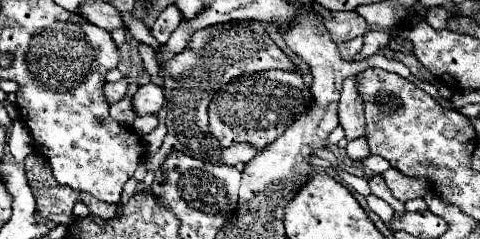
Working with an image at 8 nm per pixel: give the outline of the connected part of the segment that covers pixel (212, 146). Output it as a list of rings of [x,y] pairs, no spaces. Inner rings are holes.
[[[231,21],[199,29],[195,33],[195,39],[191,39],[191,47],[187,47],[187,51],[181,51],[179,55],[175,55],[175,59],[171,59],[171,63],[163,63],[161,67],[165,69],[165,125],[169,131],[163,141],[163,147],[155,155],[147,157],[147,163],[151,163],[147,165],[147,169],[151,171],[155,171],[163,163],[167,151],[171,149],[177,149],[185,155],[191,155],[207,163],[219,163],[221,143],[207,129],[207,105],[215,91],[219,91],[219,87],[243,73],[261,73],[273,69],[299,71],[297,65],[267,35],[263,23],[259,21]]]

